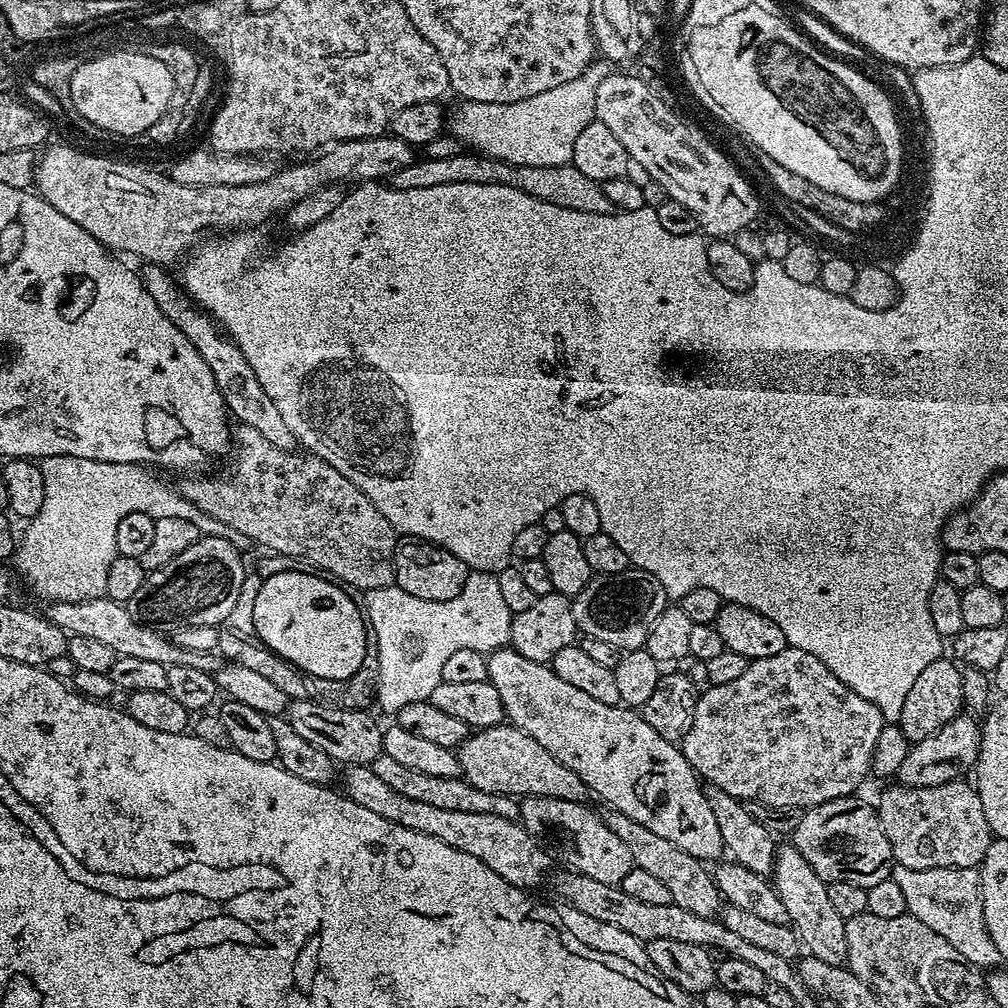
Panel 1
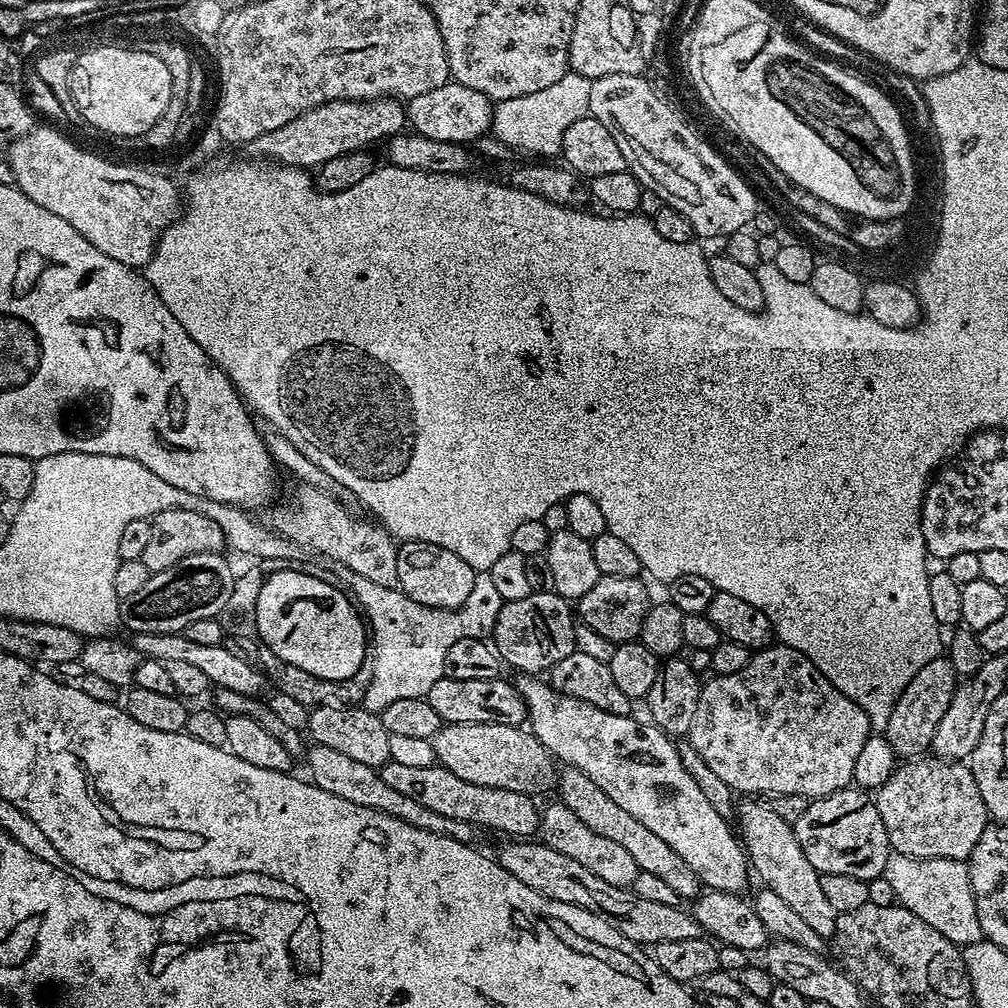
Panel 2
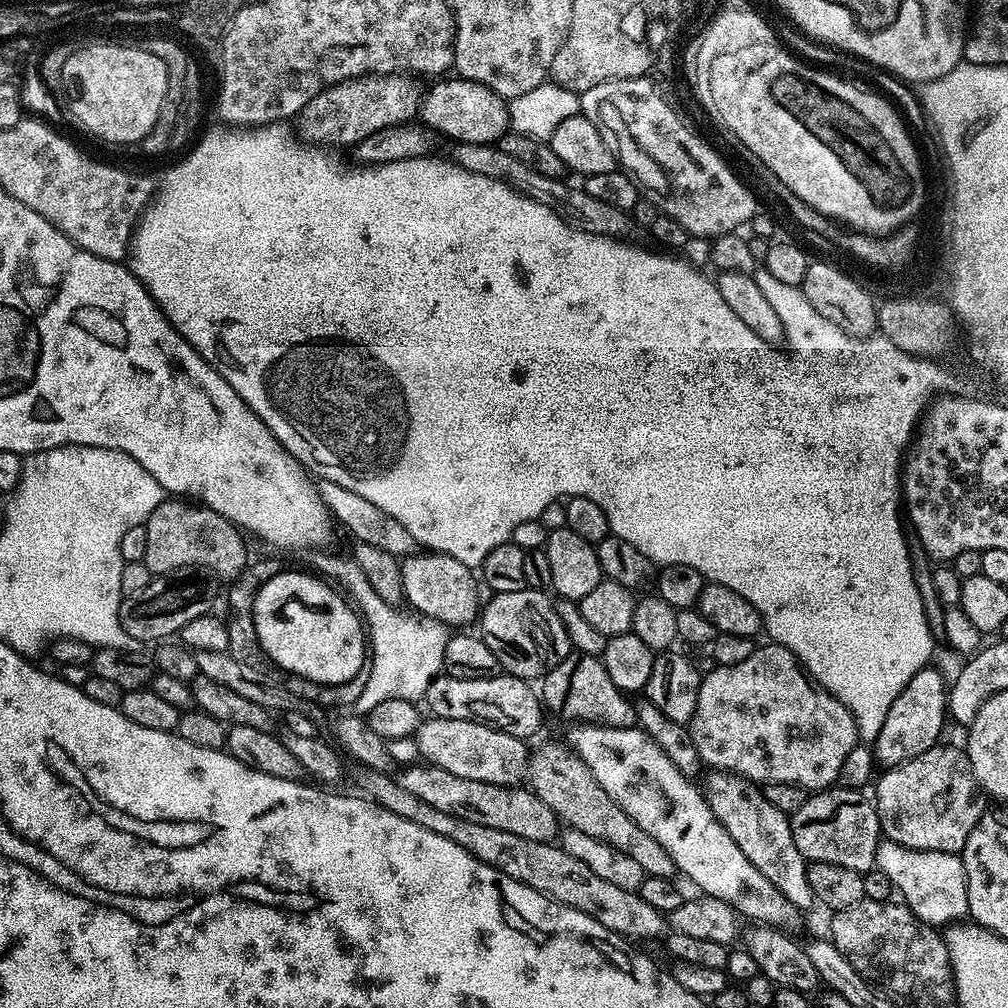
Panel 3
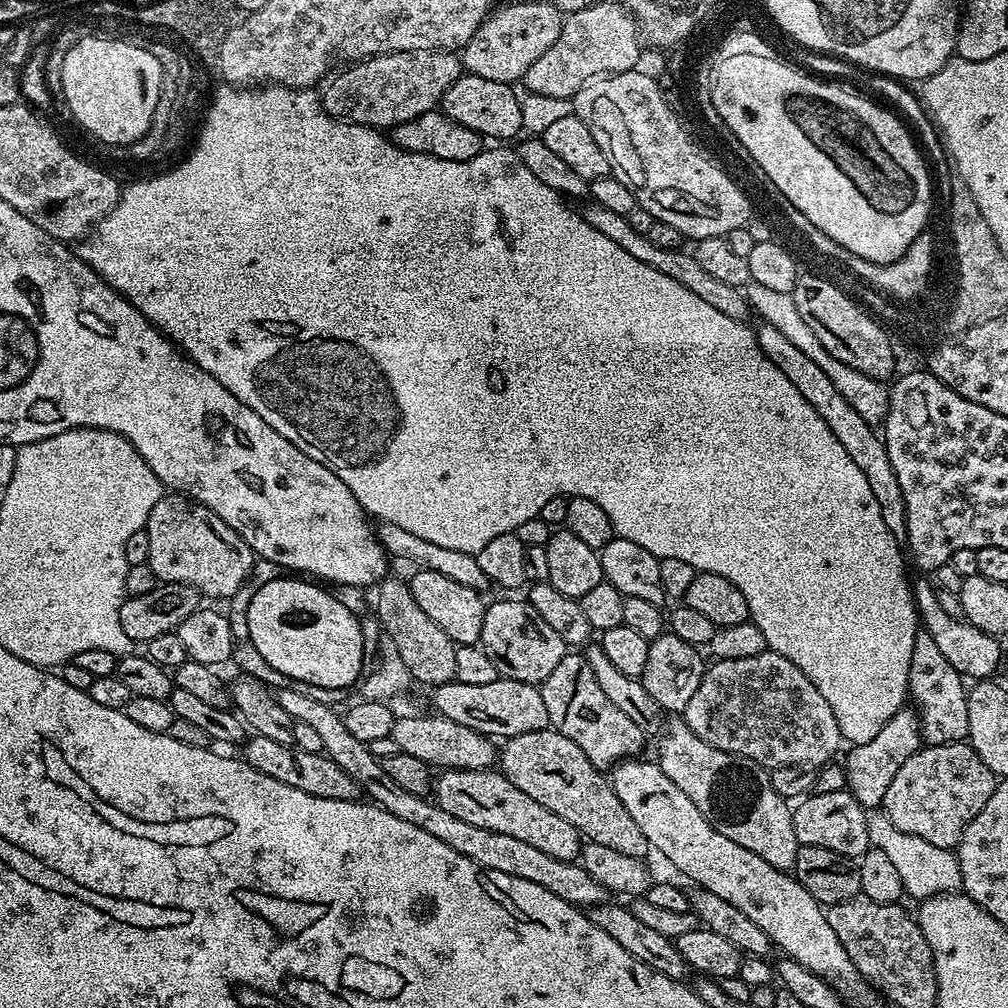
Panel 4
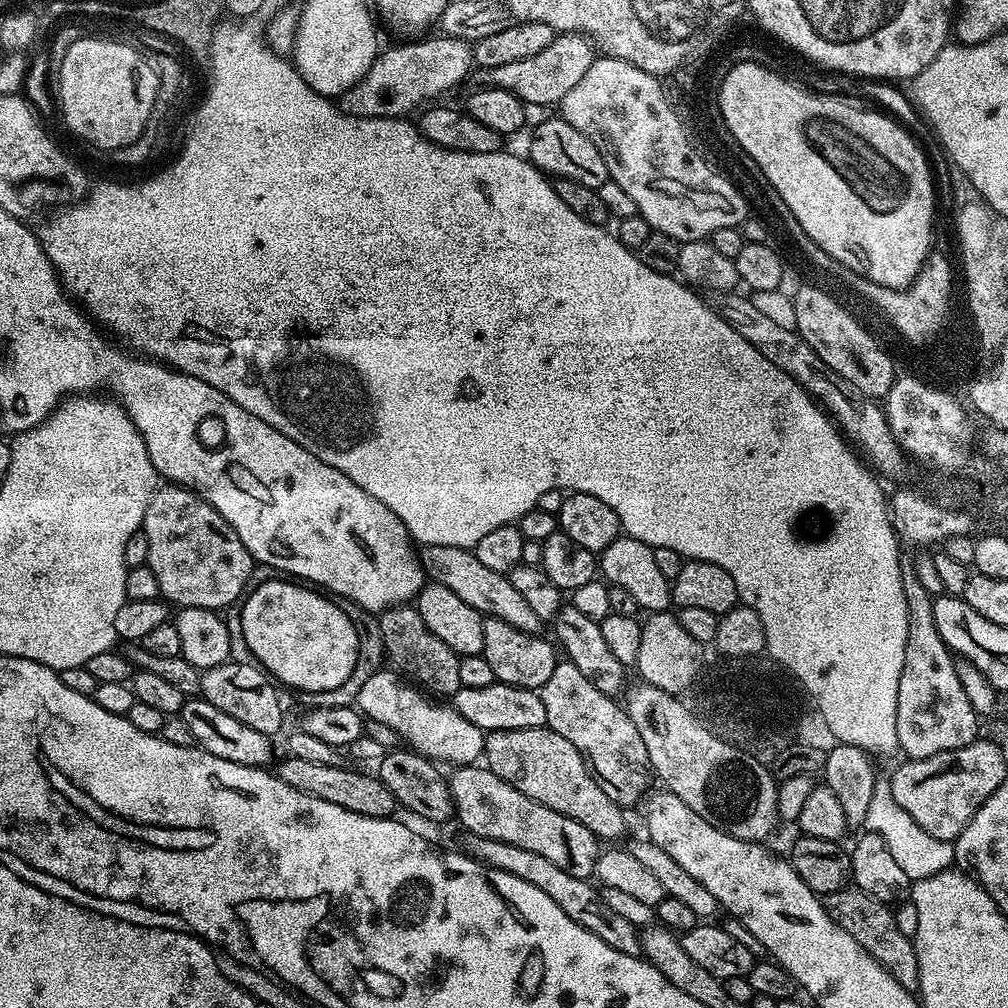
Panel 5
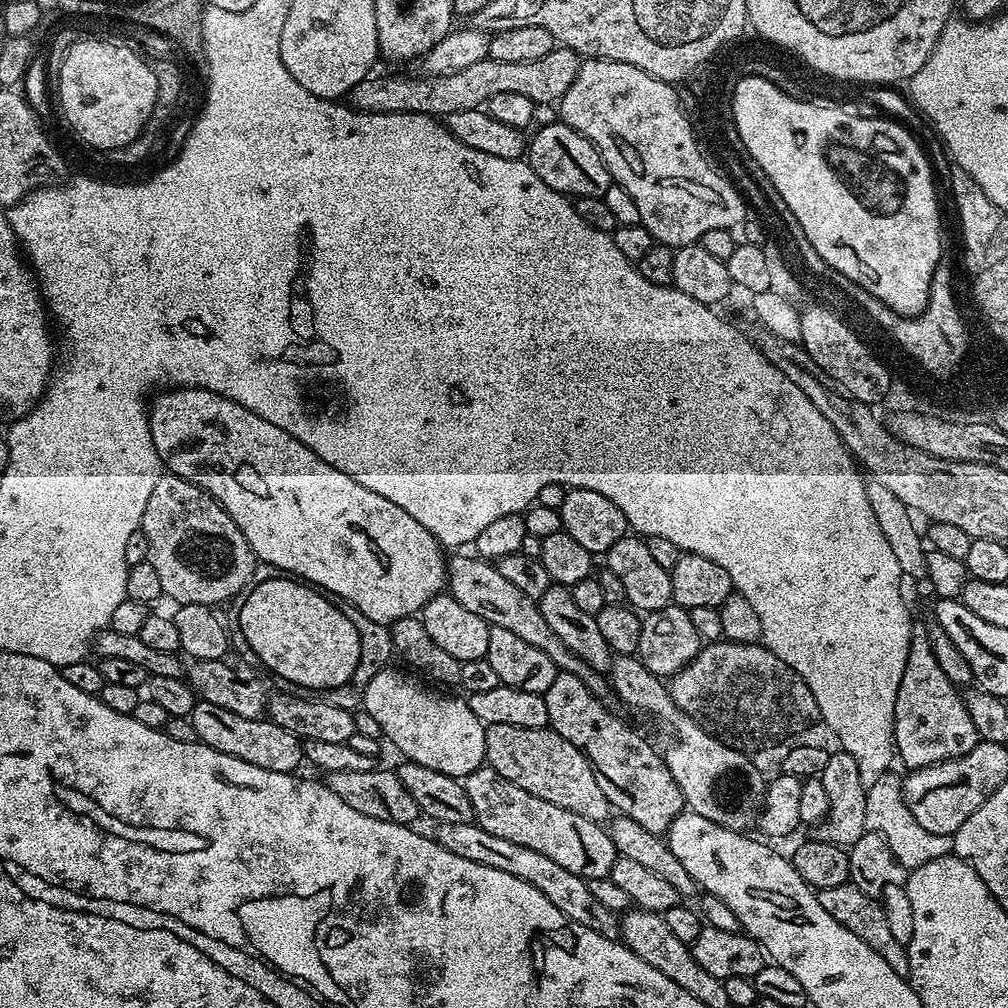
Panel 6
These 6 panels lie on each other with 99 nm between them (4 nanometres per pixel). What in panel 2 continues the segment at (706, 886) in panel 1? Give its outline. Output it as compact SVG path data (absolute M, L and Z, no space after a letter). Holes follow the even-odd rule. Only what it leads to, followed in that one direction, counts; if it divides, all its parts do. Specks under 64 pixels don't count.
M565 767L563 771L564 773L561 776L559 773L558 776L559 803L565 804L571 812L578 814L578 818L582 818L582 822L586 822L586 826L590 826L594 834L602 834L602 838L618 842L618 846L622 846L626 854L634 858L639 871L655 874L660 881L666 882L666 886L670 886L670 890L674 890L676 897L692 898L701 891L702 885L694 870L690 870L690 866L686 866L686 862L682 862L682 858L678 858L678 854L674 854L674 850L670 850L670 846L666 846L666 842L662 842L658 834L646 830L642 822L630 818L630 814L626 814L626 810L619 808L607 794L598 790L598 786L594 786L594 782L590 782L590 778L586 778L586 774L582 774L580 768Z

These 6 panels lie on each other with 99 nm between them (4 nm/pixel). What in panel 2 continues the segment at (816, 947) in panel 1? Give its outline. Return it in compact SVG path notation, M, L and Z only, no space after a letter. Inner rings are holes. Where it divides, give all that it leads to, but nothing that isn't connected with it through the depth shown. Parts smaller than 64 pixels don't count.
M745 799L736 808L736 819L740 826L740 838L746 851L751 871L760 878L760 884L770 890L778 898L785 901L786 906L795 910L797 915L807 922L819 936L825 940L833 937L836 932L837 912L826 894L822 892L820 884L820 873L814 870L809 864L809 859L798 846L794 834L793 825L782 821L782 818L775 814L770 806L755 799Z

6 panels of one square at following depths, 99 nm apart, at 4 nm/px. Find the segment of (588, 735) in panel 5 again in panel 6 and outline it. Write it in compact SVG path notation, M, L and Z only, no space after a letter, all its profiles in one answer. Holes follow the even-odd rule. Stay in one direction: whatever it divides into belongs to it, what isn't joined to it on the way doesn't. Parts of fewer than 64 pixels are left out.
M557 671L554 682L550 682L550 690L546 690L542 695L546 702L546 714L552 731L566 738L574 746L578 746L584 753L584 757L588 759L594 770L594 778L598 778L598 786L602 786L602 794L606 794L609 805L619 815L634 818L634 822L646 826L650 834L664 836L674 818L678 818L678 814L685 811L686 805L683 794L671 777L661 753L656 748L652 749L630 725L619 720L604 705L605 701L595 696L574 674Z

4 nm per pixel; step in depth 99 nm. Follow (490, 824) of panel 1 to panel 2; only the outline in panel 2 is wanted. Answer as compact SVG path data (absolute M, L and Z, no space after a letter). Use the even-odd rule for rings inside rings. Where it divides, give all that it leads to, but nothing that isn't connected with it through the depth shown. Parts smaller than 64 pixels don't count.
M313 743L307 749L306 761L312 771L311 783L317 784L326 794L334 794L334 798L346 798L346 802L354 802L354 806L366 806L370 810L378 810L406 822L410 826L418 826L427 832L438 832L449 836L459 837L462 831L461 825L454 820L447 820L445 816L434 814L422 806L422 802L414 802L414 798L406 798L406 794L398 794L382 782L377 769L366 766L365 763L354 762L349 756L333 747Z

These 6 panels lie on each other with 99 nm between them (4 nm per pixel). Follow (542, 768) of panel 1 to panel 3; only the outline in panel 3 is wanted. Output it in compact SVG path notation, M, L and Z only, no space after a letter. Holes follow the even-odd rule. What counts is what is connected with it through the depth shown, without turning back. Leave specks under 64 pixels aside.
M432 716L419 724L414 739L425 765L450 770L450 774L458 774L458 778L516 786L525 779L528 770L530 752L527 747L524 749L525 741L519 736L499 732L488 724Z

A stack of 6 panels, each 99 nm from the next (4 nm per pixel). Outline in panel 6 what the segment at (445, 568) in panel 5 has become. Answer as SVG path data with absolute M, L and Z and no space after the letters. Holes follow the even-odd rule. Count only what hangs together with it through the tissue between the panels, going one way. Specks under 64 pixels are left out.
M460 554L449 555L446 560L446 588L458 602L462 602L462 606L466 606L466 610L478 614L478 618L485 620L491 627L511 630L513 634L518 634L518 638L530 642L530 646L538 646L538 650L542 650L542 654L546 654L546 658L550 658L550 662L554 662L559 671L574 674L595 696L604 698L607 697L606 694L609 695L609 681L601 673L595 672L589 664L582 662L582 658L574 655L564 645L562 638L558 638L558 634L550 630L546 618L542 618L542 610L537 601L526 598L522 590L517 590L503 574L498 574L495 563L481 560L475 554L456 555Z

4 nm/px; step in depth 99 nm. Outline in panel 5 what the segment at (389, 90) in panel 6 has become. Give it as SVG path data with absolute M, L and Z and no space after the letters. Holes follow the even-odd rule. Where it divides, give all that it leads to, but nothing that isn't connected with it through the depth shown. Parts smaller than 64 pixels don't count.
M565 32L553 35L550 46L546 46L546 50L538 50L538 54L530 54L530 58L487 69L487 83L494 88L510 90L525 104L556 106L562 98L566 98L566 94L570 94L570 90L574 90L574 86L578 86L578 82L582 82L586 70L590 70L596 59L597 49L588 36L579 32Z

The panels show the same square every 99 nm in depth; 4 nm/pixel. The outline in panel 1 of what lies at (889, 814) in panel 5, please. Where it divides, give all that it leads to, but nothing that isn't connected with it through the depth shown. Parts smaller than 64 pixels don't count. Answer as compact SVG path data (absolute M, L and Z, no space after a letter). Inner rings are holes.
M895 865L890 879L901 887L906 897L907 913L929 926L934 934L942 934L942 938L946 938L946 942L950 942L969 964L981 970L992 970L1001 963L998 946L994 946L994 938L990 938L982 914L979 868L910 870Z

